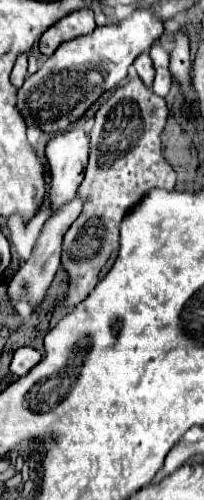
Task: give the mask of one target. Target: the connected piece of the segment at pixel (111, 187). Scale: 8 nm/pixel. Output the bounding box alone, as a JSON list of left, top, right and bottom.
[62,77,176,305]

